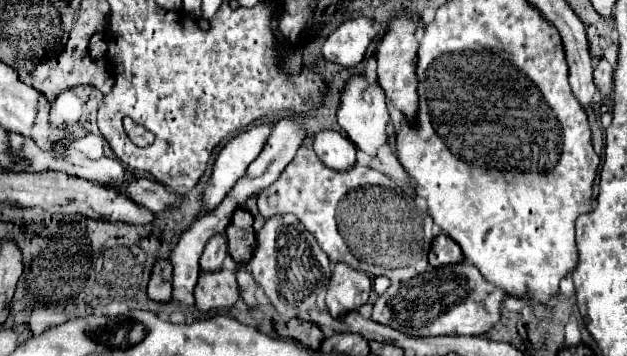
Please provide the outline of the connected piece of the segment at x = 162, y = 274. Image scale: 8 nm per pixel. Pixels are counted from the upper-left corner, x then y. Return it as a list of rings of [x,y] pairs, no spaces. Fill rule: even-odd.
[[[169,260],[155,262],[147,294],[155,302],[169,302],[171,300],[171,282],[173,282],[173,266]]]

